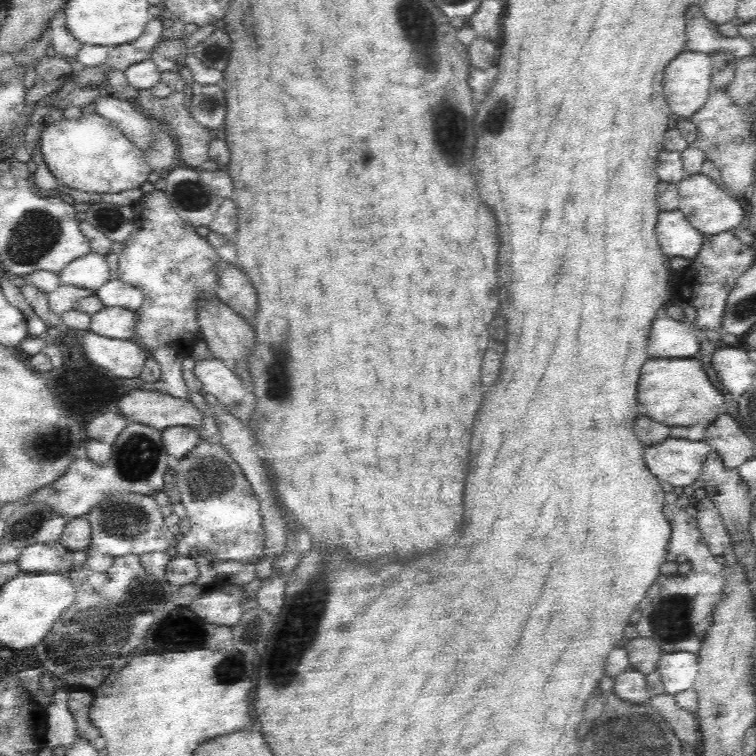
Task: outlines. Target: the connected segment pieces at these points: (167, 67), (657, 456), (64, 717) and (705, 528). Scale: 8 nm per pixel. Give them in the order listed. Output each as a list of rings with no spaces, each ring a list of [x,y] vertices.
[[[174,36],[172,39],[162,38],[154,46],[150,60],[160,72],[178,72],[185,66],[186,43]]]
[[[670,437],[660,444],[646,446],[645,461],[658,481],[684,488],[698,483],[710,451],[711,447],[704,441]]]
[[[57,687],[45,707],[47,712],[46,745],[52,749],[68,747],[78,740],[74,715],[68,708],[68,692]]]
[[[708,496],[698,498],[696,503],[696,526],[700,529],[702,539],[714,556],[724,555],[733,550],[732,540],[726,530],[719,510]]]

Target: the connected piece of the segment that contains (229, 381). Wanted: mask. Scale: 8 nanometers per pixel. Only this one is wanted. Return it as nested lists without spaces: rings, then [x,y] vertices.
[[[204,339],[194,346],[190,354],[195,361],[193,372],[202,383],[204,392],[213,394],[221,406],[229,409],[242,403],[246,393],[242,380],[226,362],[216,358],[206,359],[206,354],[208,345]]]

